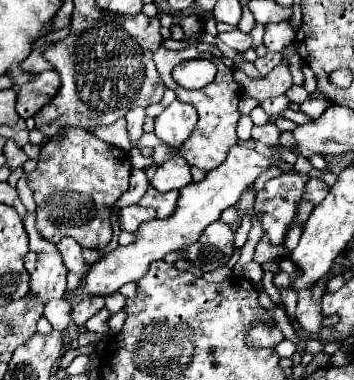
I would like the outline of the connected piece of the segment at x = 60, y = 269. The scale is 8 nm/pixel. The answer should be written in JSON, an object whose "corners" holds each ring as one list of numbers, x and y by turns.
{"corners":[[26,213,22,217,24,229,30,237,30,251,38,255,36,271,30,275,30,291,46,303,48,299,62,299,66,293,66,273,64,263,60,261,60,253,56,253,56,245,40,237,36,231,36,215]]}

